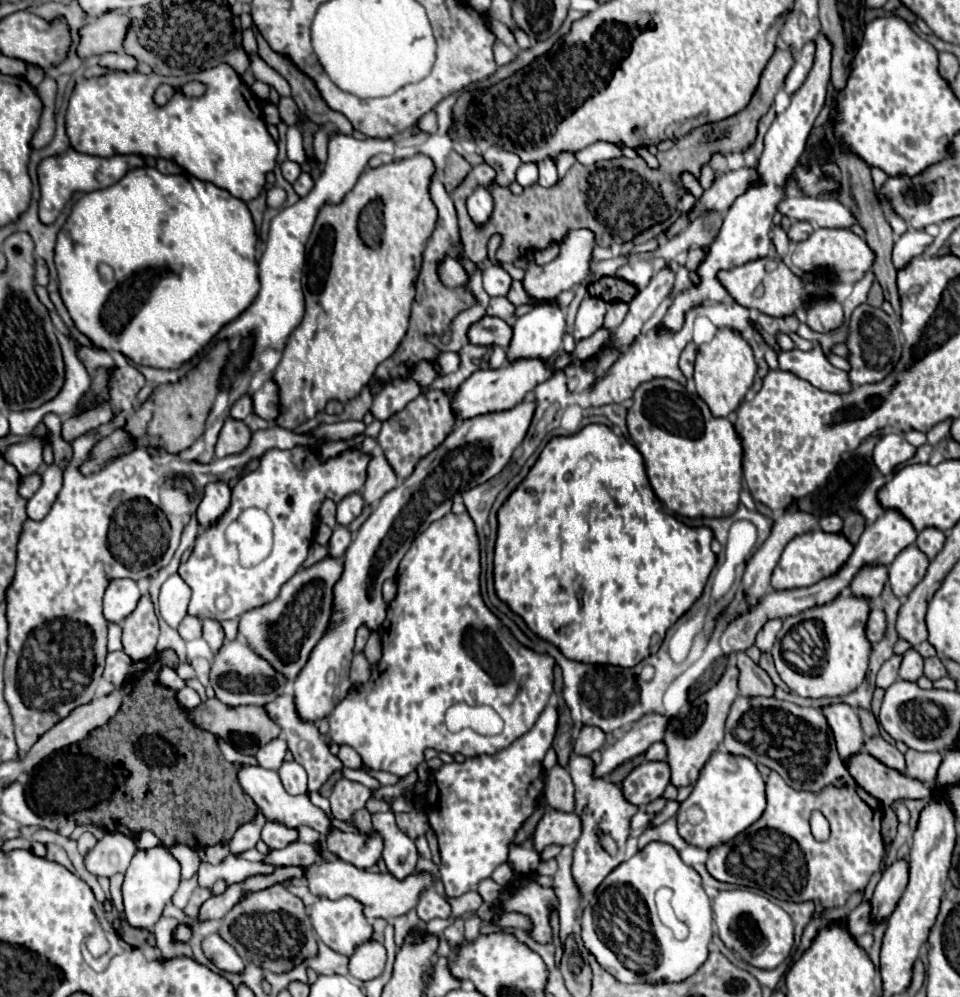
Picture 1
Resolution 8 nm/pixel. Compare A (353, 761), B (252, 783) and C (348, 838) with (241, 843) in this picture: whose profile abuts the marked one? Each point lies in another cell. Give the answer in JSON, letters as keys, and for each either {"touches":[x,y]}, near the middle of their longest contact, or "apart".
{"A":"apart","B":{"touches":[263,813]},"C":"apart"}

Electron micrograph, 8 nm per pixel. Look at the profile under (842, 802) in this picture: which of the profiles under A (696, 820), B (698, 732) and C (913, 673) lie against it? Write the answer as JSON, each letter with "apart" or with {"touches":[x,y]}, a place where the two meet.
{"A":{"touches":[751,824]},"B":"apart","C":"apart"}

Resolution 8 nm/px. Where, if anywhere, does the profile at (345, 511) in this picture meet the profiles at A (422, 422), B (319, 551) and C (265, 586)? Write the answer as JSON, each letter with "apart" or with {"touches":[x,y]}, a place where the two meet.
{"A":"apart","B":"apart","C":{"touches":[349,495]}}

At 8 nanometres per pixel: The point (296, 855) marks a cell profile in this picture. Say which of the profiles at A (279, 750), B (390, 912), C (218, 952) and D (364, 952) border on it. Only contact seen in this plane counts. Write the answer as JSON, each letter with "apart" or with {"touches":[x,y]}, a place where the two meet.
{"A":"apart","B":{"touches":[313,862]},"C":"apart","D":"apart"}

